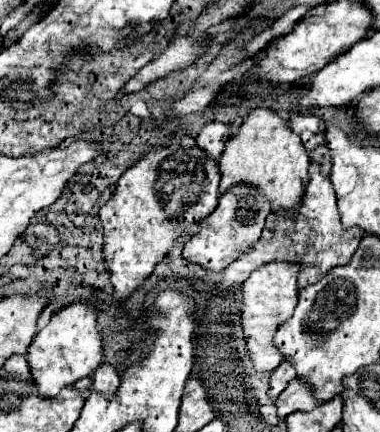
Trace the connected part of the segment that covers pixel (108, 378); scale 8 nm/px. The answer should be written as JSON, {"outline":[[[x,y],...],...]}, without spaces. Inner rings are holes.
{"outline":[[[103,364],[93,374],[75,382],[75,388],[81,390],[85,398],[89,398],[89,394],[97,392],[97,390],[111,396],[117,390],[117,386],[119,386],[119,374],[117,374],[115,366],[111,366],[111,364]]]}

